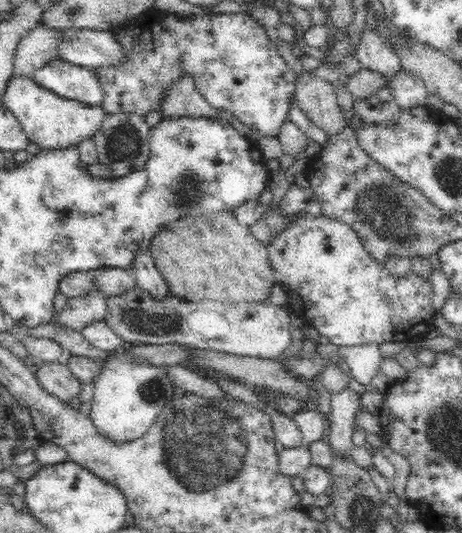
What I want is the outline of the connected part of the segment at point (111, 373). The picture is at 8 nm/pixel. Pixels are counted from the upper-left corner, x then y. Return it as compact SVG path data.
M118 351L113 356L113 360L107 360L100 364L100 373L93 379L92 383L93 396L91 396L91 410L88 414L92 428L102 440L117 446L141 438L155 420L156 414L162 406L173 398L173 385L161 375L160 370L156 370L156 367L149 364L133 364L130 360L122 358Z

